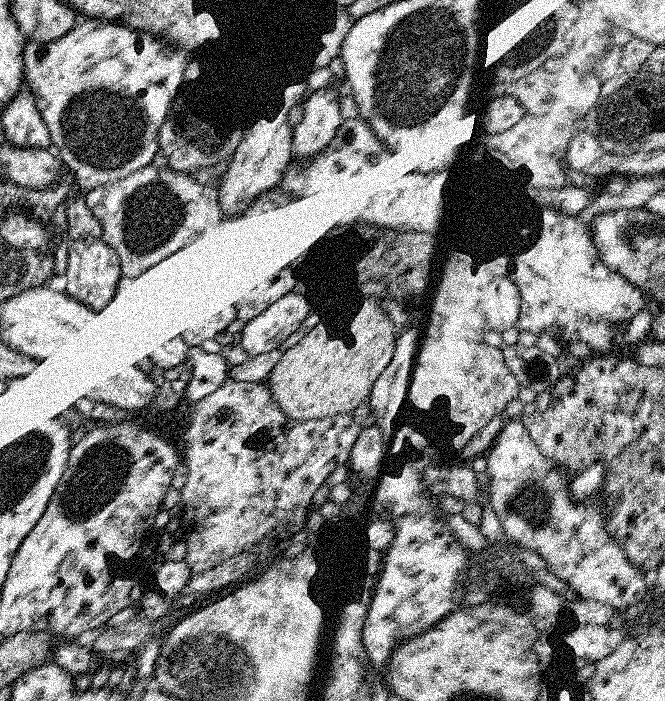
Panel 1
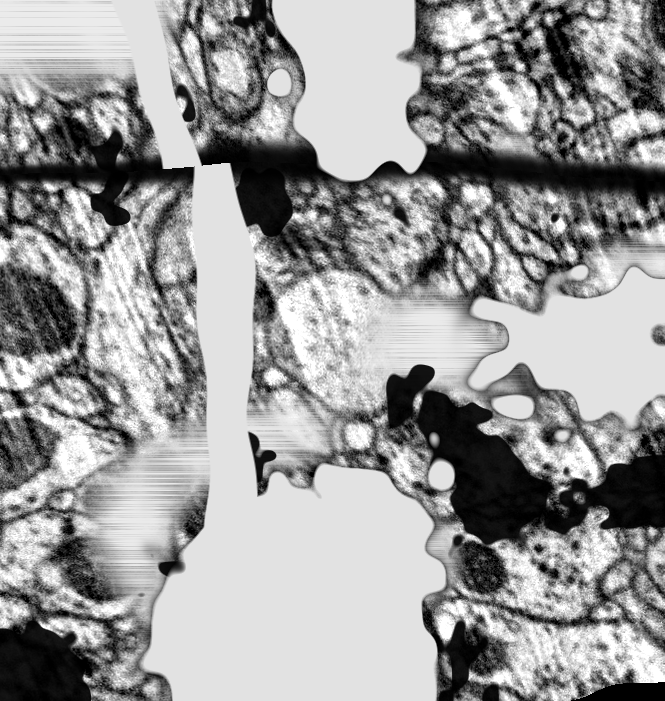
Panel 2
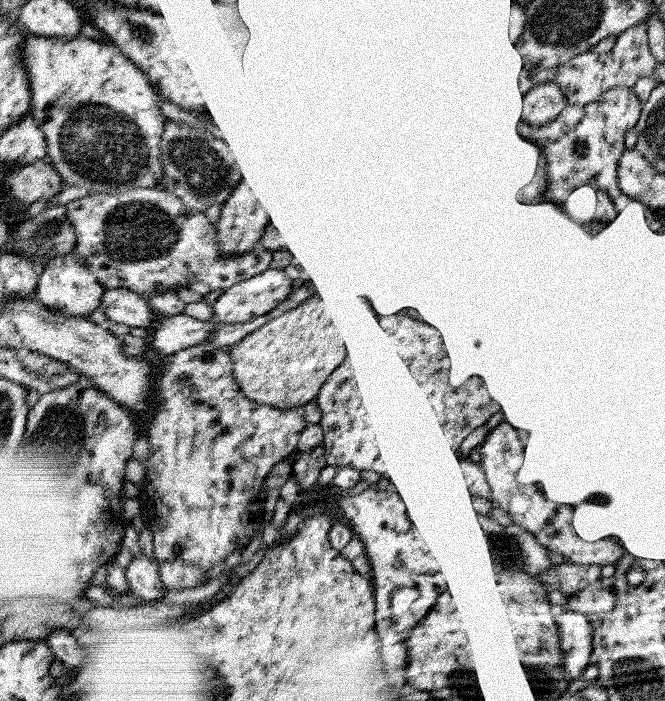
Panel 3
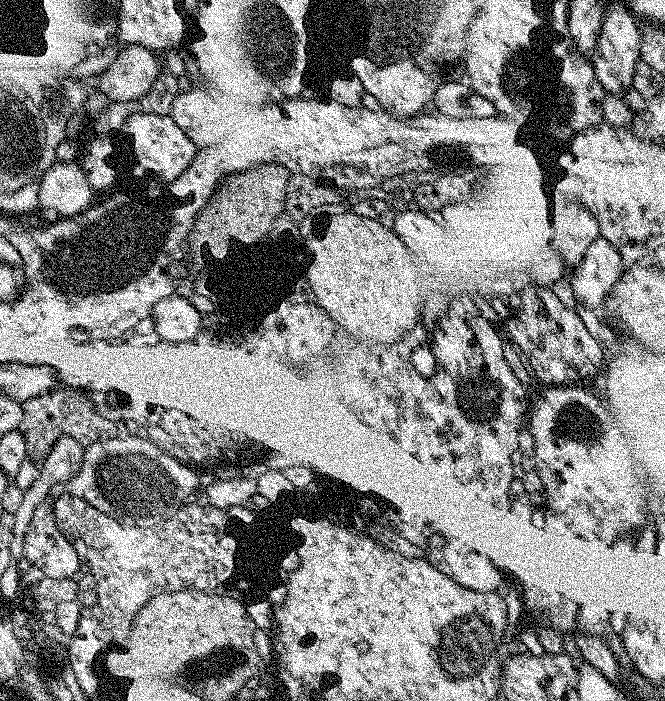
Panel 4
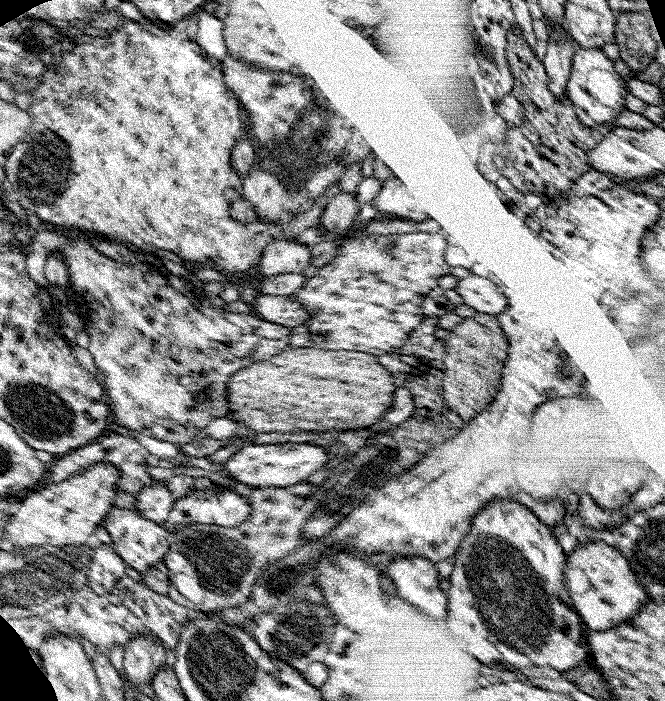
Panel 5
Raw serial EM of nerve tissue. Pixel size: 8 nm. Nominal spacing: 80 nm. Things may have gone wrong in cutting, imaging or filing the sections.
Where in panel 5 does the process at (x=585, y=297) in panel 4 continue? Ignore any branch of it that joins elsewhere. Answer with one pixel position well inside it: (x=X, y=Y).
(x=108, y=564)

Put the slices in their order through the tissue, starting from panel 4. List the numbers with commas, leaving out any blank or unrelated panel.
4, 2, 5, 1, 3

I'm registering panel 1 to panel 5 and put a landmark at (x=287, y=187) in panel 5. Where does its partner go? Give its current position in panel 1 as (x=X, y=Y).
(x=407, y=529)

